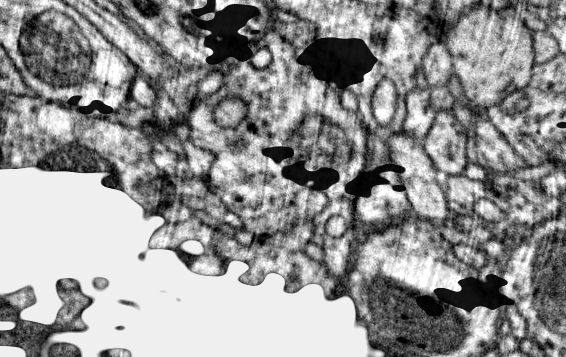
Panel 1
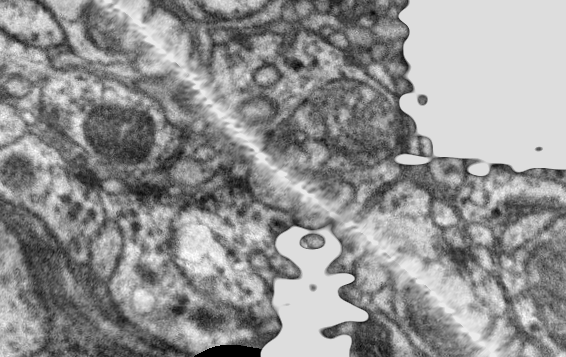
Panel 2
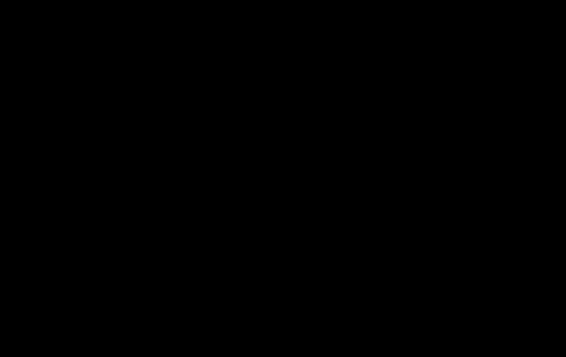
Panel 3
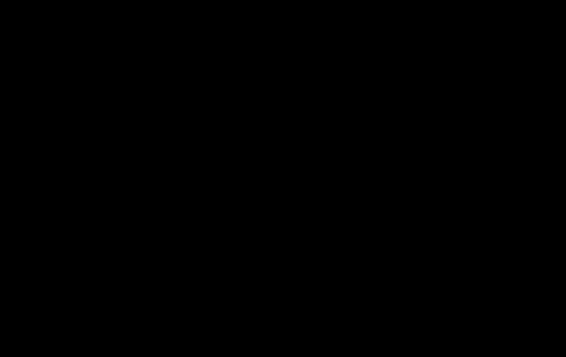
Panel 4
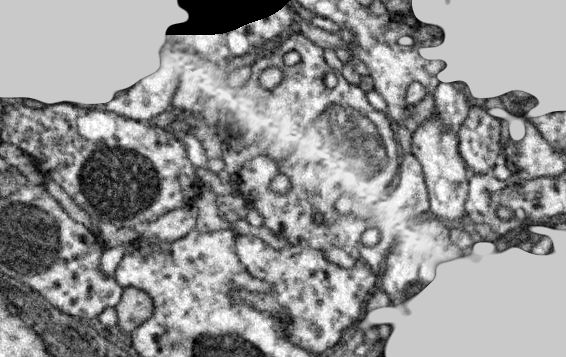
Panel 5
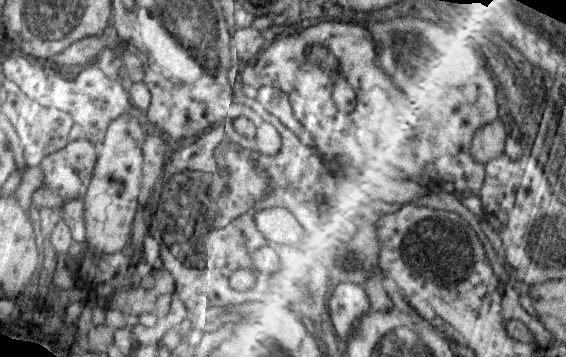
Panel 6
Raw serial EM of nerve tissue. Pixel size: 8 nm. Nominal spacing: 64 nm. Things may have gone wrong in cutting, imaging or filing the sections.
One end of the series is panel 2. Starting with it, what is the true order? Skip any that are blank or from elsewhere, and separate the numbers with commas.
2, 6, 5, 1

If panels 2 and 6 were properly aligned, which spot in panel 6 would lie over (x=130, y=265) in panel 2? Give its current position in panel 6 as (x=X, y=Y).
(x=470, y=126)

